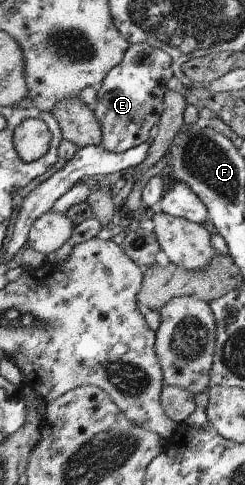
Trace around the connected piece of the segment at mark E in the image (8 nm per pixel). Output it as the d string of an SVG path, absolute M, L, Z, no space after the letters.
M146 43L129 44L125 55L99 84L95 110L92 111L101 127L101 147L109 153L125 153L149 139L149 131L159 124L164 111L164 95L169 93L166 83L174 76L173 59L162 49L149 47Z

